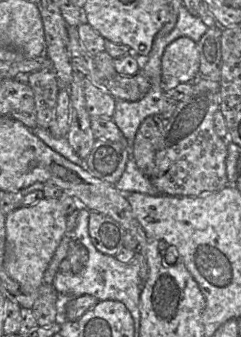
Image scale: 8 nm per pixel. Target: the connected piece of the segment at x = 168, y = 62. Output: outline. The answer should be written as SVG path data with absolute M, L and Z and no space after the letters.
M178 37L164 50L161 59L162 89L192 82L199 75L199 53L196 42Z

